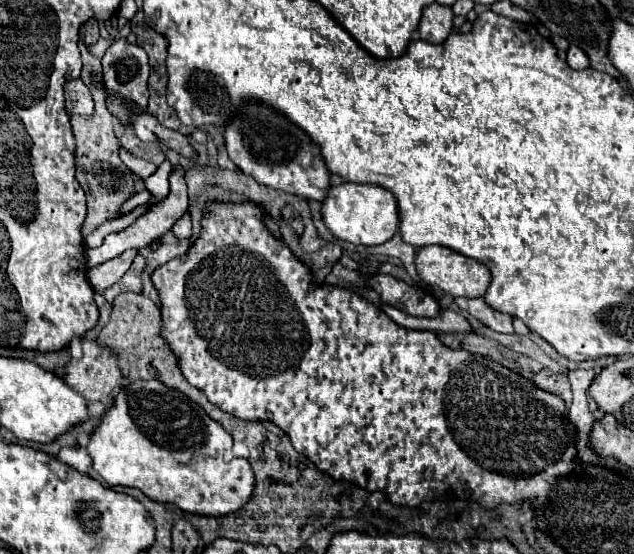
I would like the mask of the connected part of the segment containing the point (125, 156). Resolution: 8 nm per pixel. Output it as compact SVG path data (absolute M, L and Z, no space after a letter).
M120 146L119 156L123 163L141 179L146 179L157 169L153 163L132 156L123 146Z

